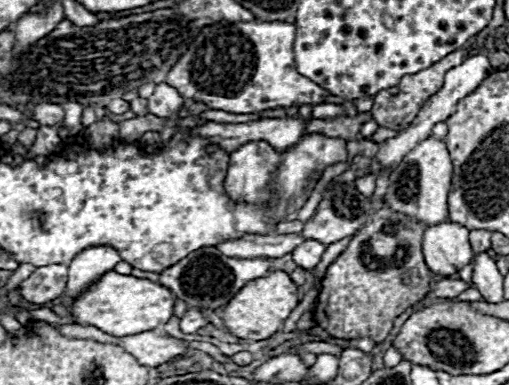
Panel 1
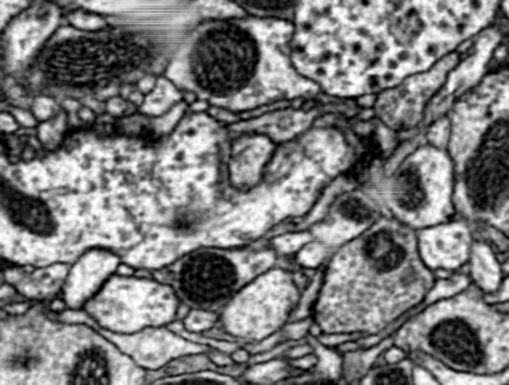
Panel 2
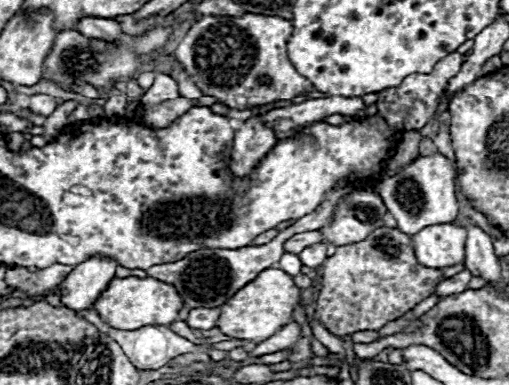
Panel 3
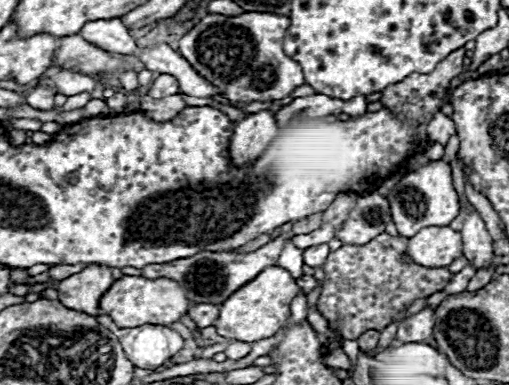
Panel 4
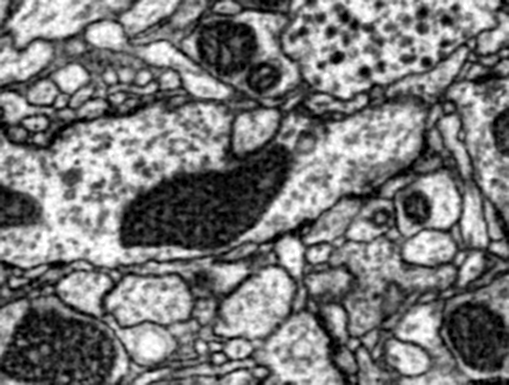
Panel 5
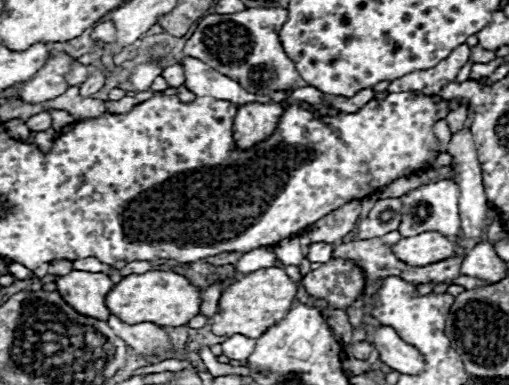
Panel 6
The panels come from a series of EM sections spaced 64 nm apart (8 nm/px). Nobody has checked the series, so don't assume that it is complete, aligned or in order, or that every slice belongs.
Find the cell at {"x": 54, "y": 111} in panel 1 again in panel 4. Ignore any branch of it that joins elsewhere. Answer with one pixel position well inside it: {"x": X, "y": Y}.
{"x": 41, "y": 98}

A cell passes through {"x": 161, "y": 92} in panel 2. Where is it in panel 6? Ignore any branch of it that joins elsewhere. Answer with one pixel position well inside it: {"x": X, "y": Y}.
{"x": 175, "y": 74}

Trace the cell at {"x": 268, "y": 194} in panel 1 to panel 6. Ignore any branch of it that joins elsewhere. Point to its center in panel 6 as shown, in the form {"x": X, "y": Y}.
{"x": 254, "y": 122}

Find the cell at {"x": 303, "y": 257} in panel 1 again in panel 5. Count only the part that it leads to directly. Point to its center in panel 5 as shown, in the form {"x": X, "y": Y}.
{"x": 318, "y": 254}

